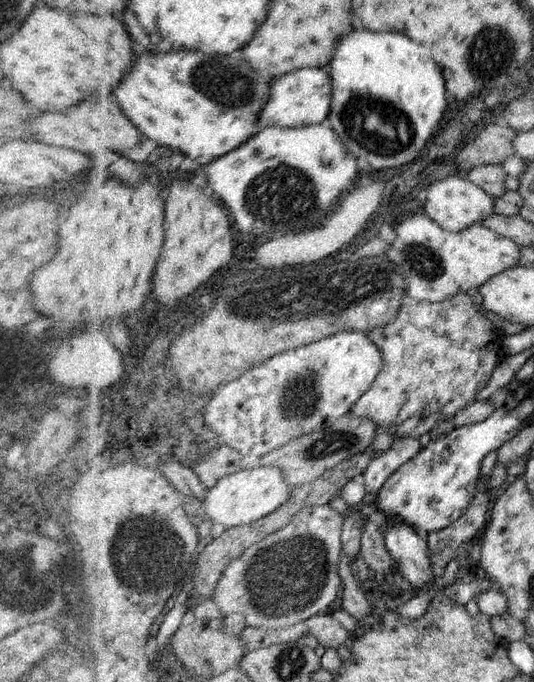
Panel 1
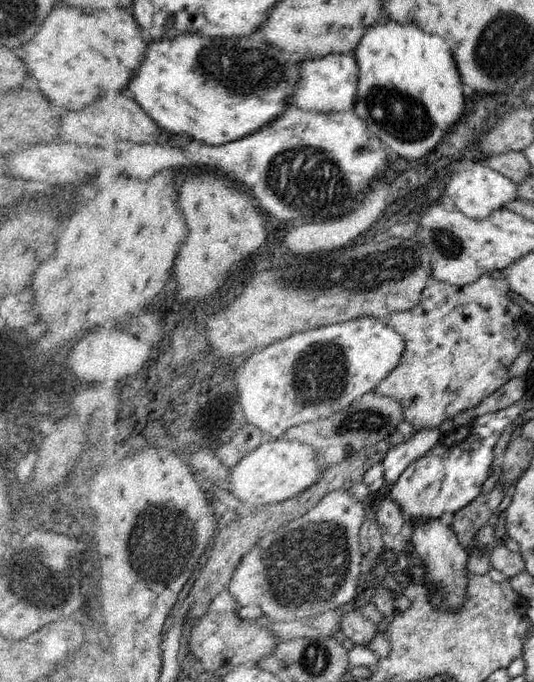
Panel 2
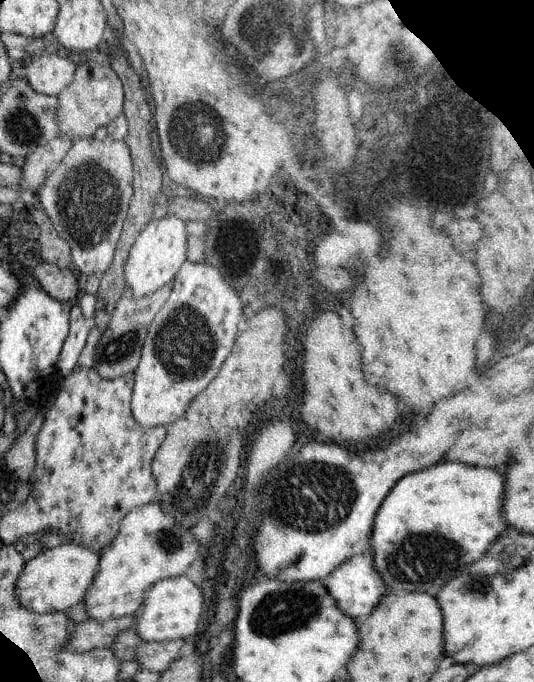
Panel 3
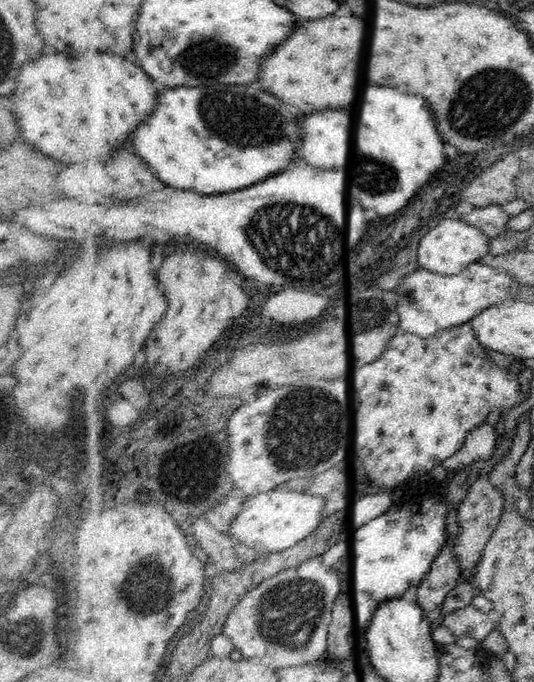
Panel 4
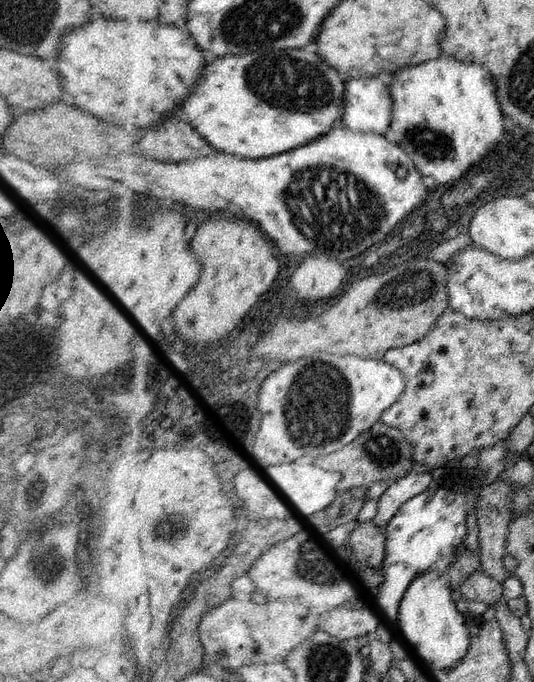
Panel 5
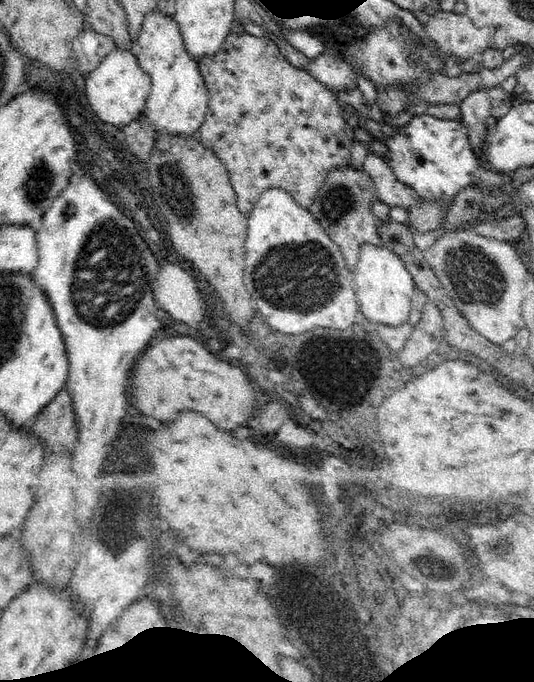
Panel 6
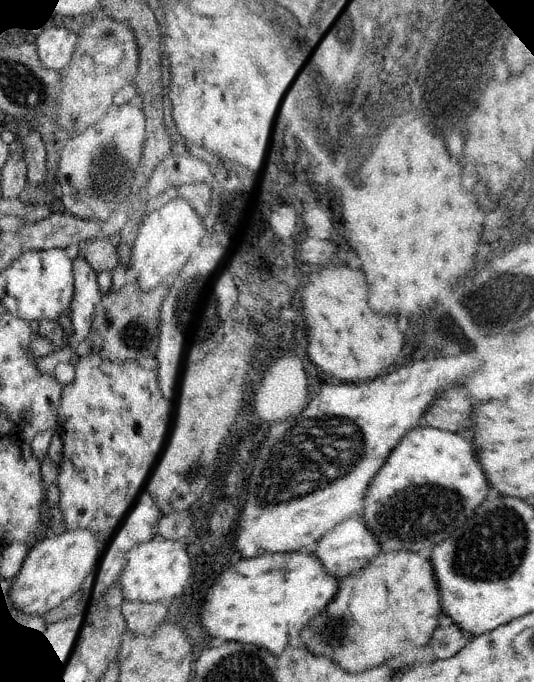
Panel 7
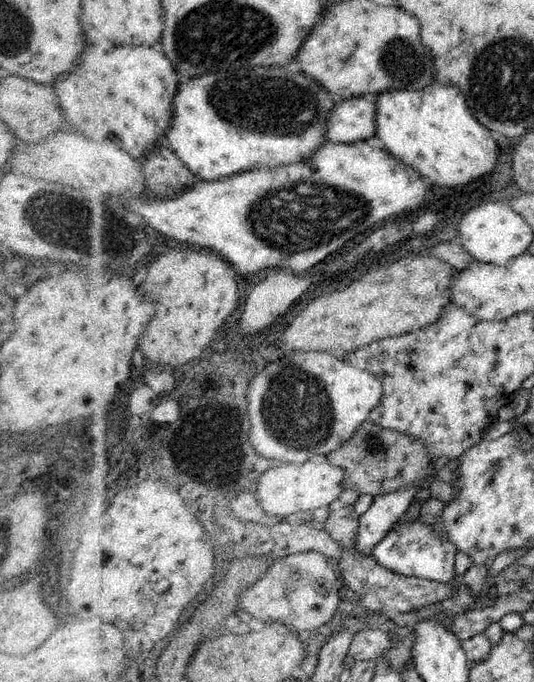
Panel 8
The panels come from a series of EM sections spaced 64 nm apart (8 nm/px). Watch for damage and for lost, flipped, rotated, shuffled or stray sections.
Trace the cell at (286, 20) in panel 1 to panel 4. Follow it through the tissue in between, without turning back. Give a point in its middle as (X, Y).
(335, 62)

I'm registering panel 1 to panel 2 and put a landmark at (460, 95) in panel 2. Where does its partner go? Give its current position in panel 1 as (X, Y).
(445, 108)

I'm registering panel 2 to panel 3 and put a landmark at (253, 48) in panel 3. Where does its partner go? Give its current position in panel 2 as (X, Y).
(66, 576)

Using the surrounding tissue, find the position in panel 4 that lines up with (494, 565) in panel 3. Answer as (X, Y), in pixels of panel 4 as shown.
(178, 65)

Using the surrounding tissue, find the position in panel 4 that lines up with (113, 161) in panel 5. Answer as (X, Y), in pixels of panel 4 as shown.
(77, 207)

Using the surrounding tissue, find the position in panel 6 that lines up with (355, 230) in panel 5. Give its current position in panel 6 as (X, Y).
(125, 254)

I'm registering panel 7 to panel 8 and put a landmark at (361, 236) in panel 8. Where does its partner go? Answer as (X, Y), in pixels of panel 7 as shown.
(240, 486)

